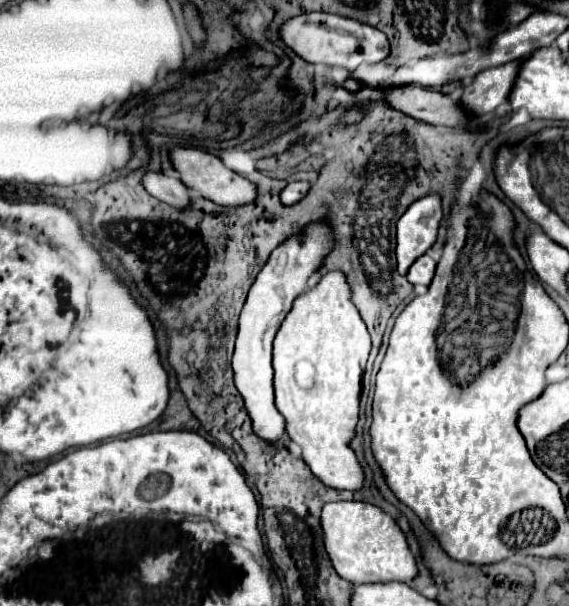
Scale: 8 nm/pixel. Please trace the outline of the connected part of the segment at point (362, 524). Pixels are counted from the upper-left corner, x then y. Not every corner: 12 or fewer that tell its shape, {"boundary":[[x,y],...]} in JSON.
{"boundary":[[326,503],[324,549],[342,579],[404,583],[416,561],[376,505]]}

